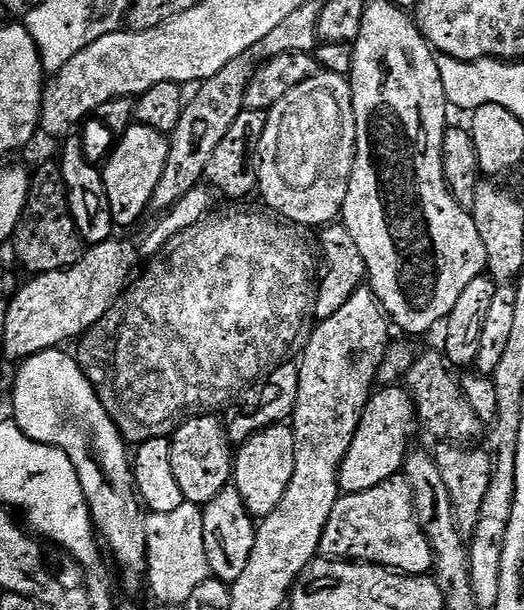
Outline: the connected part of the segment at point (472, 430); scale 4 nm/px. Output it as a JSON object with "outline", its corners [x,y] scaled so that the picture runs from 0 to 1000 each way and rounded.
{"outline":[[[840,575],[811,577],[805,584],[802,579],[781,602],[779,613],[769,618],[769,630],[781,651],[788,654],[788,669],[796,674],[802,700],[811,700],[828,715],[828,723],[910,725],[922,715],[918,687],[906,680],[906,672],[899,672],[874,618],[865,618],[863,613],[866,615],[859,598]]]}

